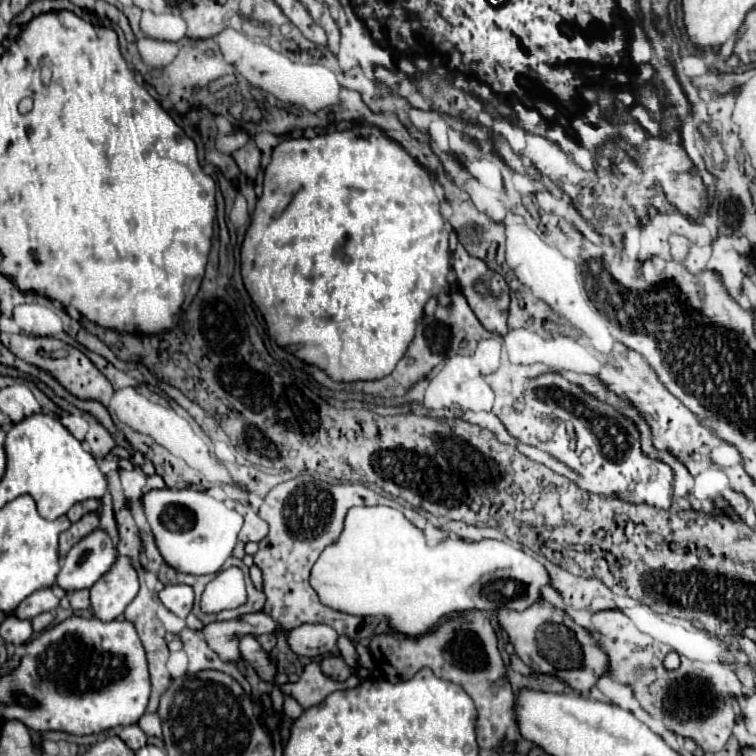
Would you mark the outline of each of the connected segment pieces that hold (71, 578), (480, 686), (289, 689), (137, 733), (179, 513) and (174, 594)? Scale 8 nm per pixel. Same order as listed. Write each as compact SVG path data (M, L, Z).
M97 528L85 538L81 538L63 558L57 584L65 590L83 590L91 588L101 576L105 576L117 562L119 550L113 544L111 536Z
M463 610L455 616L443 618L433 630L419 638L405 634L375 634L369 642L369 652L375 666L389 682L413 678L417 670L431 668L441 680L459 684L475 702L477 708L477 744L479 748L493 750L505 736L505 730L515 718L515 692L505 674L505 664L499 652L495 630L481 610Z
M309 662L297 684L283 684L283 694L291 694L303 708L323 702L331 692L353 688L359 684L359 678L353 674L345 682L337 682L331 676L323 674L317 662Z
M137 724L123 726L123 728L119 730L119 738L121 738L131 750L139 750L141 746L147 744L147 736L145 736L145 732L143 732Z
M193 488L149 490L143 494L143 506L165 562L185 574L217 574L223 562L231 556L243 524L241 514Z
M175 584L175 586L165 586L159 592L159 600L163 606L173 612L179 618L187 618L187 614L193 608L193 588L187 584Z

